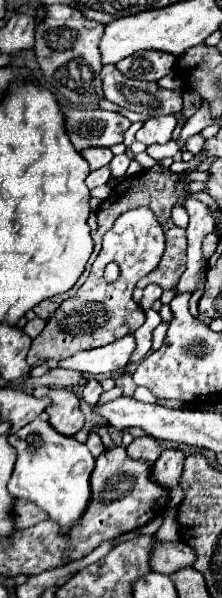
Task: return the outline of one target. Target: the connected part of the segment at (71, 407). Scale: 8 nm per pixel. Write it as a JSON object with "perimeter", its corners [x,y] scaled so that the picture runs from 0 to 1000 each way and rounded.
{"perimeter":[[[158,647],[158,664],[221,661],[239,667],[239,677],[221,681],[221,711],[275,724],[329,731],[356,724],[383,711],[374,691],[356,684],[356,667],[320,651],[230,651],[230,647]]]}

